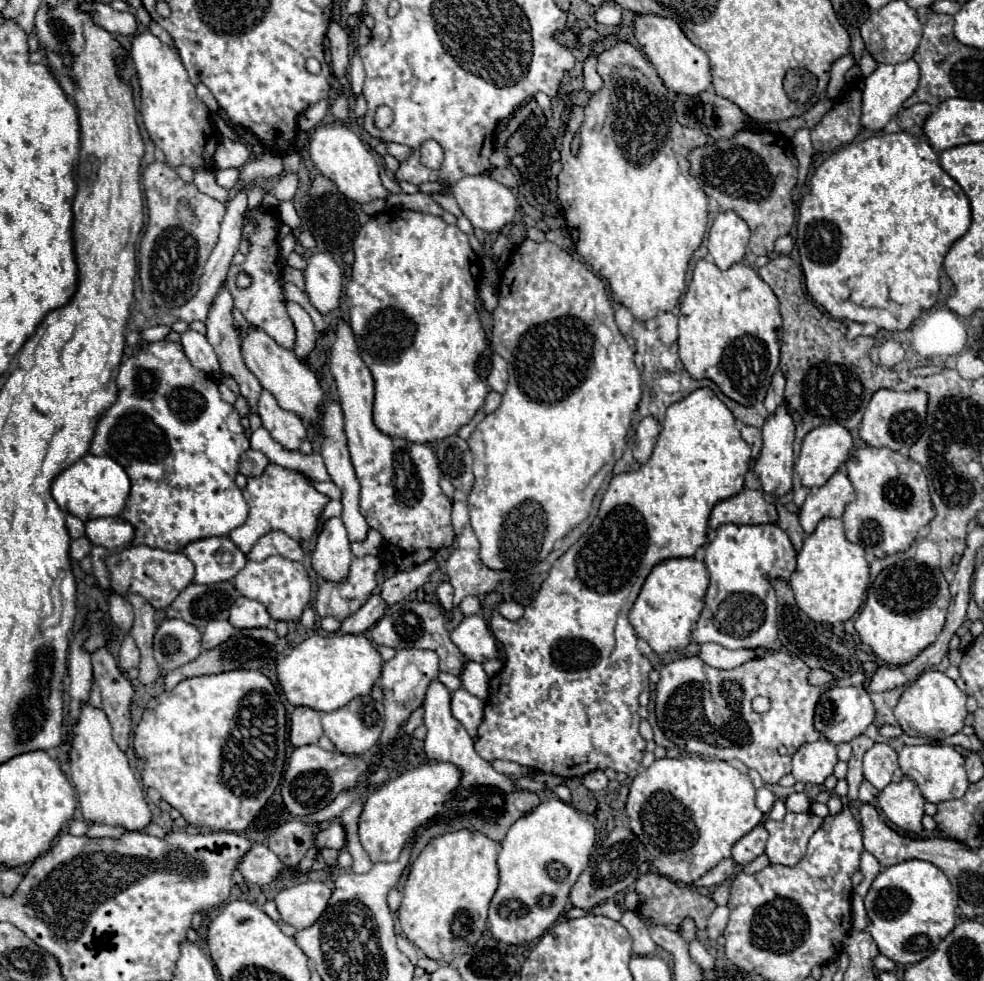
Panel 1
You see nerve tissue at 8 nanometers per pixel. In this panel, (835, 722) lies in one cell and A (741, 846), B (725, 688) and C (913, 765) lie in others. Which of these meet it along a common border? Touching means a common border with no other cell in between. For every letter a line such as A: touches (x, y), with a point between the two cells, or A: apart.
A: apart
B: touches (814, 716)
C: apart

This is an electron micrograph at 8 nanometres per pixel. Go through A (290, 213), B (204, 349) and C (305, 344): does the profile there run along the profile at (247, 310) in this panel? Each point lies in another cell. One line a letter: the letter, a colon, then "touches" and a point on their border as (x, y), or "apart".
A: touches (279, 215)
B: apart
C: touches (292, 323)

